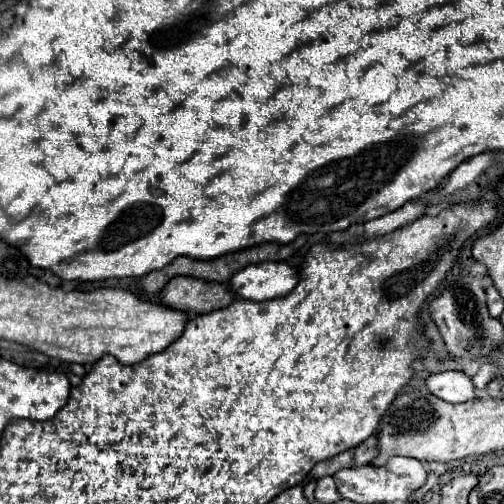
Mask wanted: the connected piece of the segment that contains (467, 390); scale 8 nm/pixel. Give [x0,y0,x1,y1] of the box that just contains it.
[426,372,480,404]

